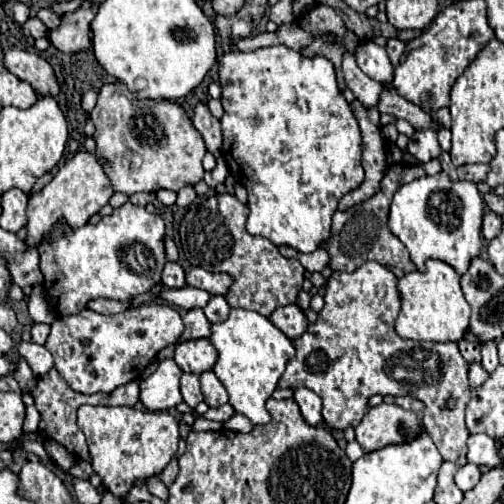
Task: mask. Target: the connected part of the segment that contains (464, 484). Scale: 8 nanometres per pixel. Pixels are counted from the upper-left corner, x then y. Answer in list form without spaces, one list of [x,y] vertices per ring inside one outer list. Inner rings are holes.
[[[467,463],[467,465],[463,465],[463,467],[455,473],[455,483],[457,483],[457,487],[459,487],[461,491],[469,491],[469,489],[473,489],[473,487],[477,485],[479,477],[481,477],[479,467],[473,465],[473,463]]]

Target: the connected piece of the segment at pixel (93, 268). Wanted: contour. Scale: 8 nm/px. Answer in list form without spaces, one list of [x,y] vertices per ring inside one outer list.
[[[131,203],[113,209],[113,213],[101,217],[97,225],[83,225],[77,231],[59,223],[51,233],[51,241],[39,245],[41,271],[51,301],[57,305],[57,295],[61,295],[61,315],[65,317],[79,313],[89,299],[105,297],[127,301],[151,291],[151,287],[161,283],[161,271],[167,263],[163,237],[163,219]]]

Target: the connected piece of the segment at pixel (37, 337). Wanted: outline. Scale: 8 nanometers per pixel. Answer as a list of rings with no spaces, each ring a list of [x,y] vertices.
[[[35,323],[35,325],[33,325],[31,337],[33,337],[35,343],[43,345],[43,343],[47,341],[47,335],[49,335],[49,325],[45,325],[45,323]]]

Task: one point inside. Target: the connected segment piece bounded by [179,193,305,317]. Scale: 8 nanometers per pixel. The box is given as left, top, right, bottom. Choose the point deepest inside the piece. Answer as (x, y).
(213, 235)

